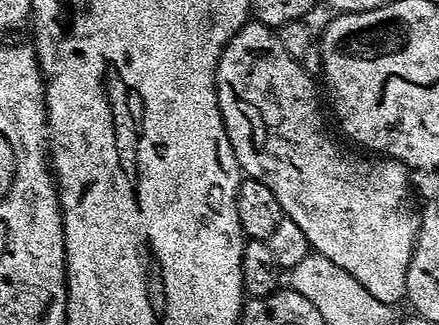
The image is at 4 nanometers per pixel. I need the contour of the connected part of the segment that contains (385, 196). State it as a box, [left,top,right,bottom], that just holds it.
[217,22,421,305]

